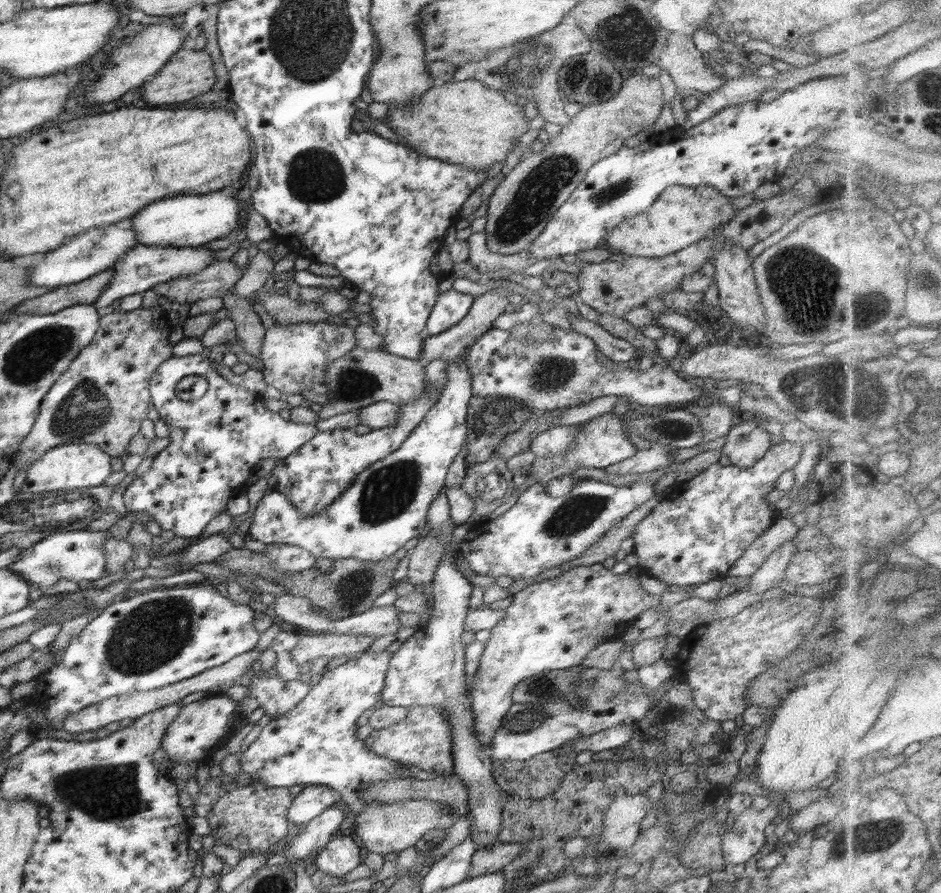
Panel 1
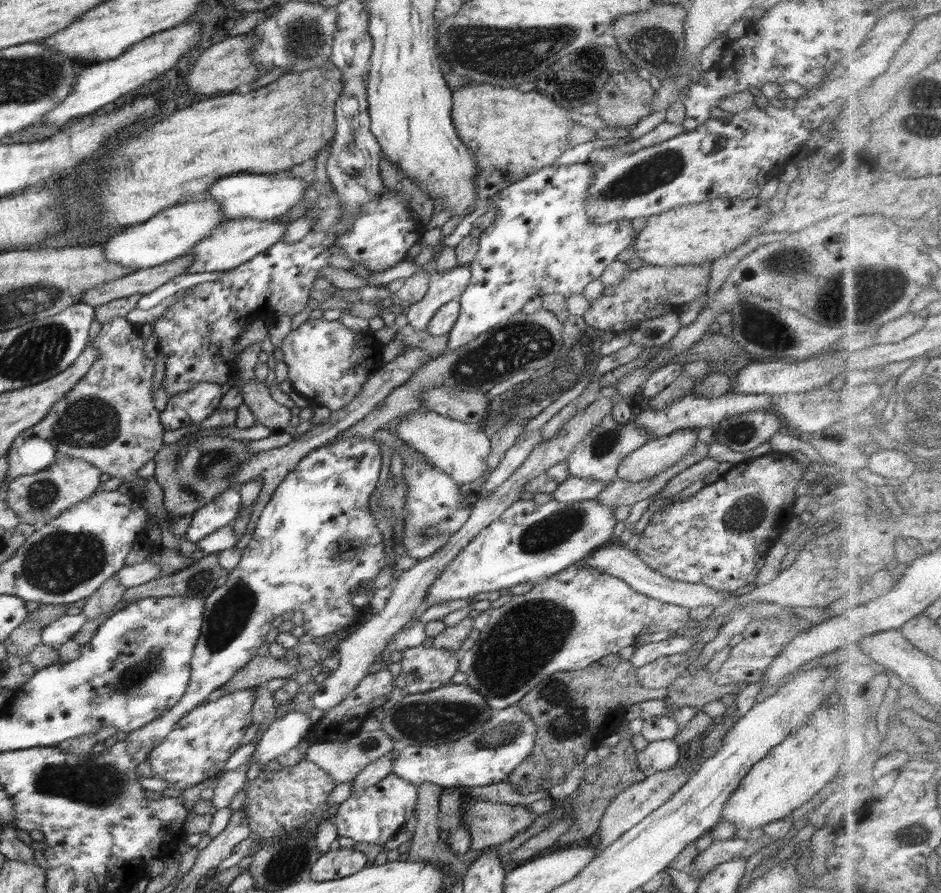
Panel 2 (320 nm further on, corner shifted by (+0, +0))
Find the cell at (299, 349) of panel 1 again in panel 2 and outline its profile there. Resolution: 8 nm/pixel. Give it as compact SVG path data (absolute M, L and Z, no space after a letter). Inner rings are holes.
M309 317L305 322L303 322L298 328L292 329L290 333L287 334L287 337L283 340L281 349L284 353L282 360L286 363L288 367L289 373L285 382L285 387L288 390L294 390L300 396L305 398L310 402L310 405L313 406L326 406L330 412L336 412L341 408L344 408L351 400L354 400L354 397L362 390L363 384L371 377L372 374L378 372L382 364L384 364L382 360L382 350L384 345L374 337L374 334L369 332L356 333L352 331L350 328L347 328L343 323L337 320L325 320L321 318L311 318Z

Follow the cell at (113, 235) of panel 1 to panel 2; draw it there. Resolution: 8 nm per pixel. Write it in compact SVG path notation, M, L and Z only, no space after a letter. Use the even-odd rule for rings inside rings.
M208 198L193 200L166 208L144 224L125 227L114 237L102 242L102 246L110 262L134 267L135 270L152 268L188 254L224 222L226 221L222 218L222 208L218 206L218 202Z

